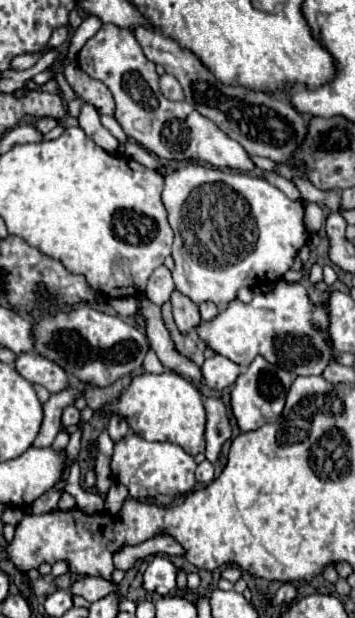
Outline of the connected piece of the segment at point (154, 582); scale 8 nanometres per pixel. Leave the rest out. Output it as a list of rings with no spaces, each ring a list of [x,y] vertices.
[[[154,556],[144,570],[142,588],[150,594],[170,594],[176,588],[176,566],[164,556]]]

